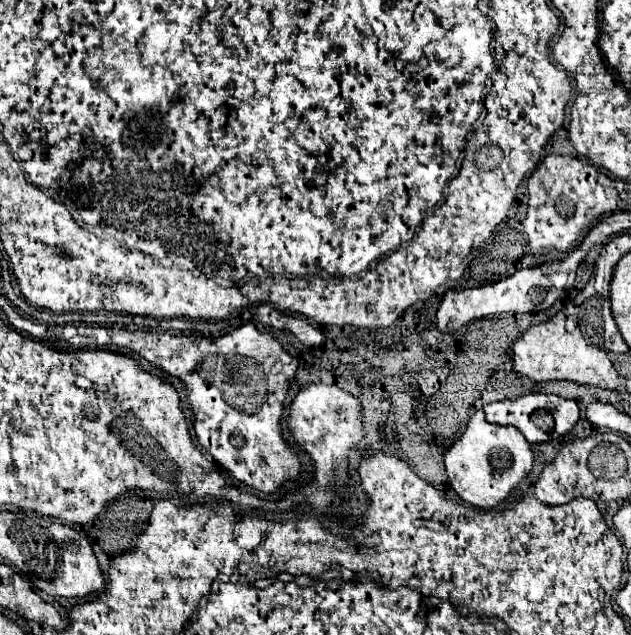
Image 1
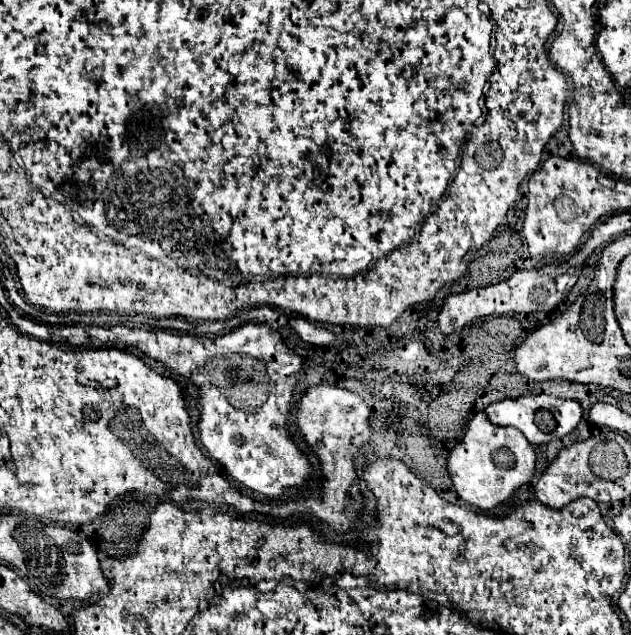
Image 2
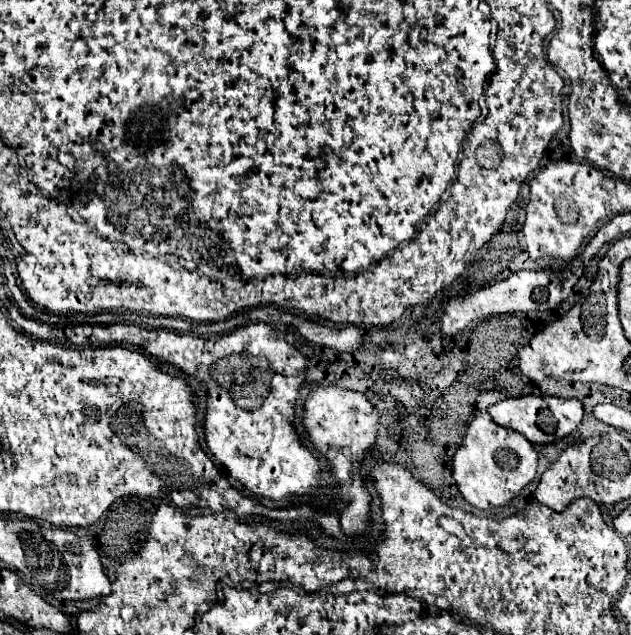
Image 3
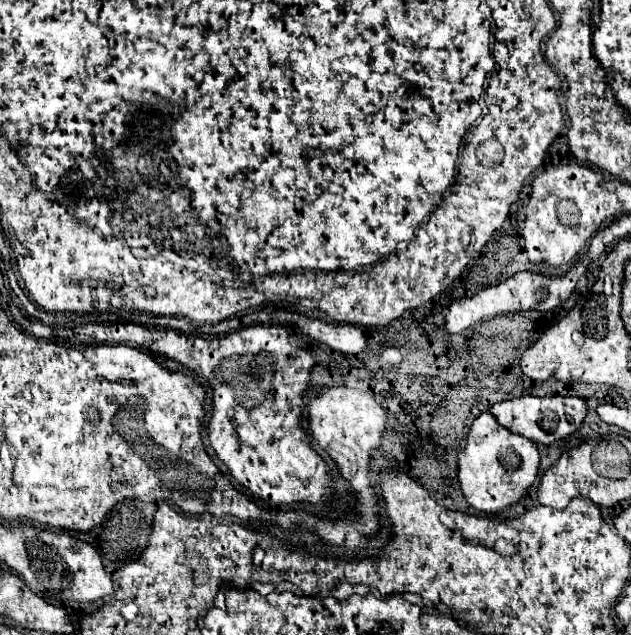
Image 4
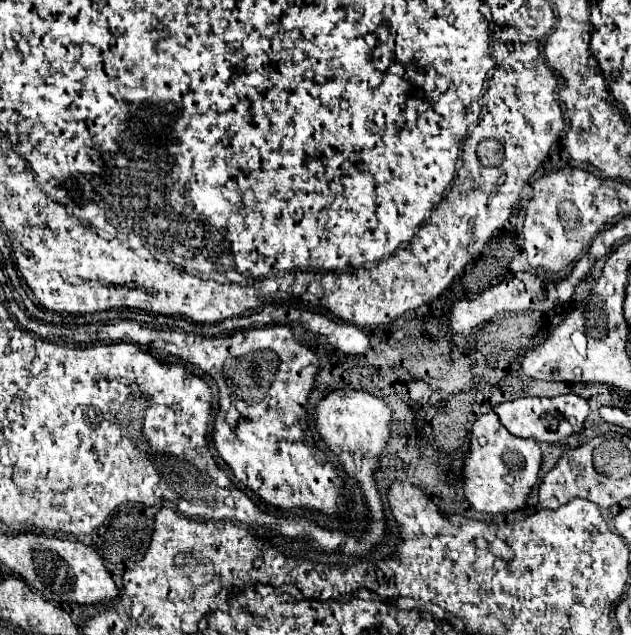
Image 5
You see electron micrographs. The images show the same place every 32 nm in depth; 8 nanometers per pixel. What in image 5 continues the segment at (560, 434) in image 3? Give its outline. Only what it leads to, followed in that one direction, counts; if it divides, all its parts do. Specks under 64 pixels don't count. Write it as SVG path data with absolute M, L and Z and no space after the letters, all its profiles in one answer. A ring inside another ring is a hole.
M566 394L566 396L554 396L554 398L518 398L518 400L502 402L494 406L492 412L498 414L500 424L508 428L512 434L522 438L532 438L536 442L554 444L562 438L568 438L580 432L590 408L584 398L576 394Z

